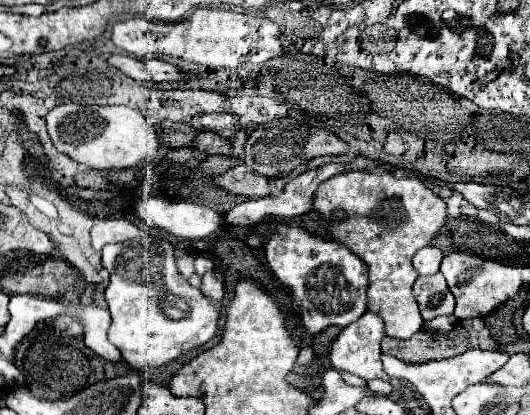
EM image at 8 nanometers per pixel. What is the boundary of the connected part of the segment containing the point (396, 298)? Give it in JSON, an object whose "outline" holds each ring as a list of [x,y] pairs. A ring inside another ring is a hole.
{"outline":[[[354,170],[336,174],[330,180],[322,182],[316,190],[314,208],[324,220],[334,222],[330,226],[330,234],[340,244],[354,250],[354,254],[368,264],[368,310],[376,312],[384,320],[386,334],[392,338],[412,338],[412,334],[416,334],[422,328],[422,318],[418,304],[412,298],[412,284],[418,278],[418,274],[412,268],[410,260],[422,246],[428,246],[430,240],[440,232],[446,218],[444,200],[430,188],[426,188],[420,178],[396,178],[392,172]],[[332,214],[342,214],[342,220],[332,218]]]}

